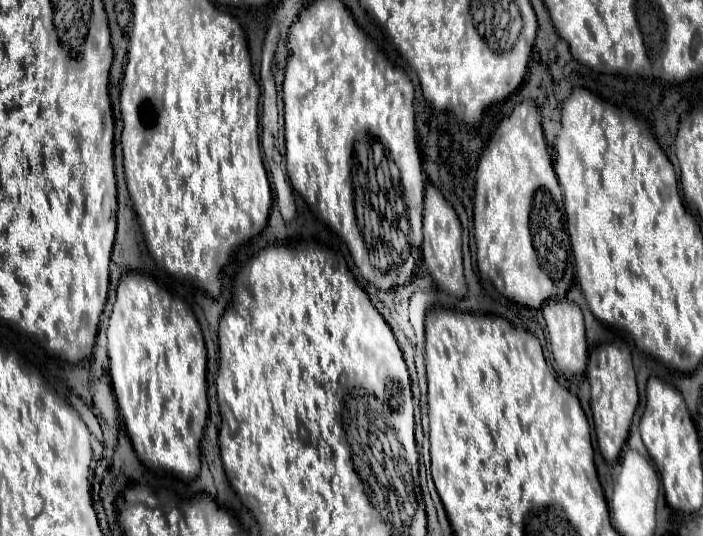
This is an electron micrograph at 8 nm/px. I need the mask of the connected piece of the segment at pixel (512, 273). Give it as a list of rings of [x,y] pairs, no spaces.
[[[520,102],[514,112],[500,120],[488,148],[478,160],[476,170],[476,198],[474,198],[474,240],[476,240],[476,264],[489,281],[494,281],[496,290],[508,300],[526,308],[542,308],[550,300],[562,298],[574,284],[574,262],[570,240],[566,232],[562,190],[552,168],[546,140],[540,126],[540,112],[534,102]]]

